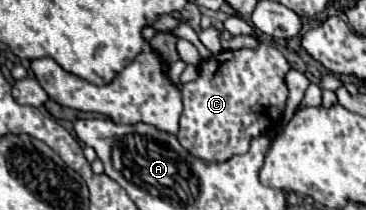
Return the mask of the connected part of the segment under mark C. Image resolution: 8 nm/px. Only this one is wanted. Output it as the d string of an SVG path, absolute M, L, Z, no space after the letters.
M260 42L254 50L224 50L208 60L200 62L200 76L198 80L186 84L182 88L184 98L184 112L180 116L180 132L178 142L194 156L206 162L214 160L228 160L234 154L246 152L250 148L250 140L258 136L258 132L268 132L276 126L284 112L288 88L284 84L284 74L290 70L286 58L272 46Z

